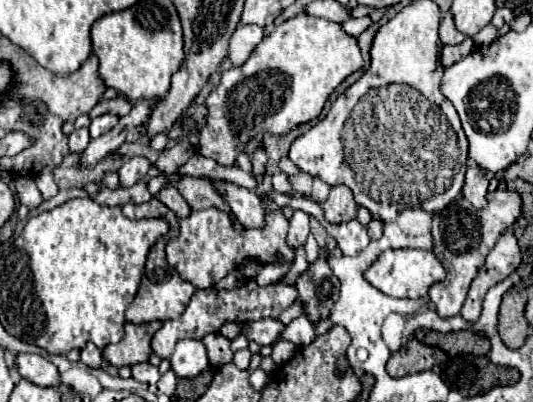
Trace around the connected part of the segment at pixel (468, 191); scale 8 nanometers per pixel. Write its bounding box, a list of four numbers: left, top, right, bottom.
[462,166,488,208]

